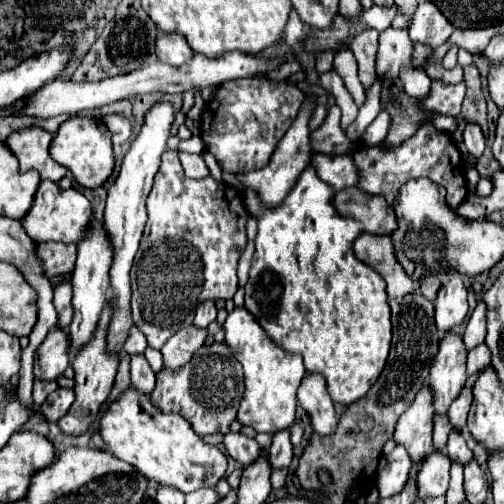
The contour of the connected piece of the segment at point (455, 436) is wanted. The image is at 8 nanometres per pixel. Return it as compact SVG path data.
M451 432L449 440L447 440L447 454L451 456L451 460L457 460L461 464L467 464L473 458L473 452L467 448L465 442L465 432Z

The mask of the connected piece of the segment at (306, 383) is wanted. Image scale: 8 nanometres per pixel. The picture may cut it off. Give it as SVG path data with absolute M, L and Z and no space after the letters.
M305 374L301 388L297 392L297 400L305 412L311 416L313 430L321 436L329 436L337 428L337 414L333 400L327 392L325 378L321 374Z

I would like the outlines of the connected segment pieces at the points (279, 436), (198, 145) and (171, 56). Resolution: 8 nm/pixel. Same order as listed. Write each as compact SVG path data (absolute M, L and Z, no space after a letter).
M285 428L285 432L273 434L269 446L269 460L273 468L281 468L281 466L289 466L291 458L293 458L293 444L289 440L289 428Z
M193 134L189 140L181 140L181 142L179 142L179 152L193 152L193 154L201 154L201 152L205 152L205 148L203 148L201 138Z
M157 30L155 52L157 52L157 58L161 62L171 64L171 66L181 66L181 64L189 62L193 56L193 50L189 48L187 40L179 32L165 34L161 30Z

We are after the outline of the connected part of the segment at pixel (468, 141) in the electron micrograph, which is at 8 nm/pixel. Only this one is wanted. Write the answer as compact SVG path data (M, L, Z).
M467 124L463 130L463 144L467 148L469 154L473 154L475 158L479 158L485 150L485 136L481 132L479 124Z

